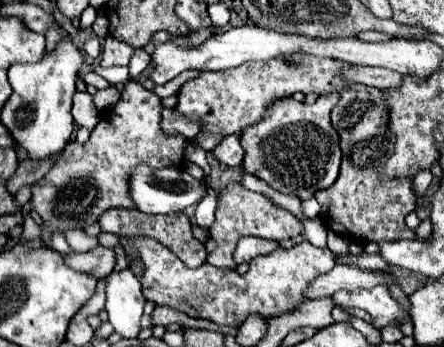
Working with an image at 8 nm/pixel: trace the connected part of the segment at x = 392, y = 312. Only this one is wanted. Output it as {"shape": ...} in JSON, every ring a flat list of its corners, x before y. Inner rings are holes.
{"shape":[[382,285,372,287,372,289,360,289,352,293,342,293,332,297,334,305,342,307,356,307,374,319,374,327,382,329,384,325,390,325,394,321,402,323,408,317,408,309,402,309,390,295,390,291]]}

